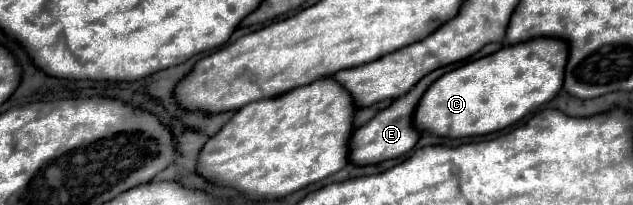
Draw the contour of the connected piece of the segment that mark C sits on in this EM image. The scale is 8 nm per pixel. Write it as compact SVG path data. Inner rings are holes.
M538 37L464 63L462 67L444 73L426 89L414 109L412 125L420 133L436 133L452 139L502 131L536 111L562 89L566 59L568 45L564 41Z

